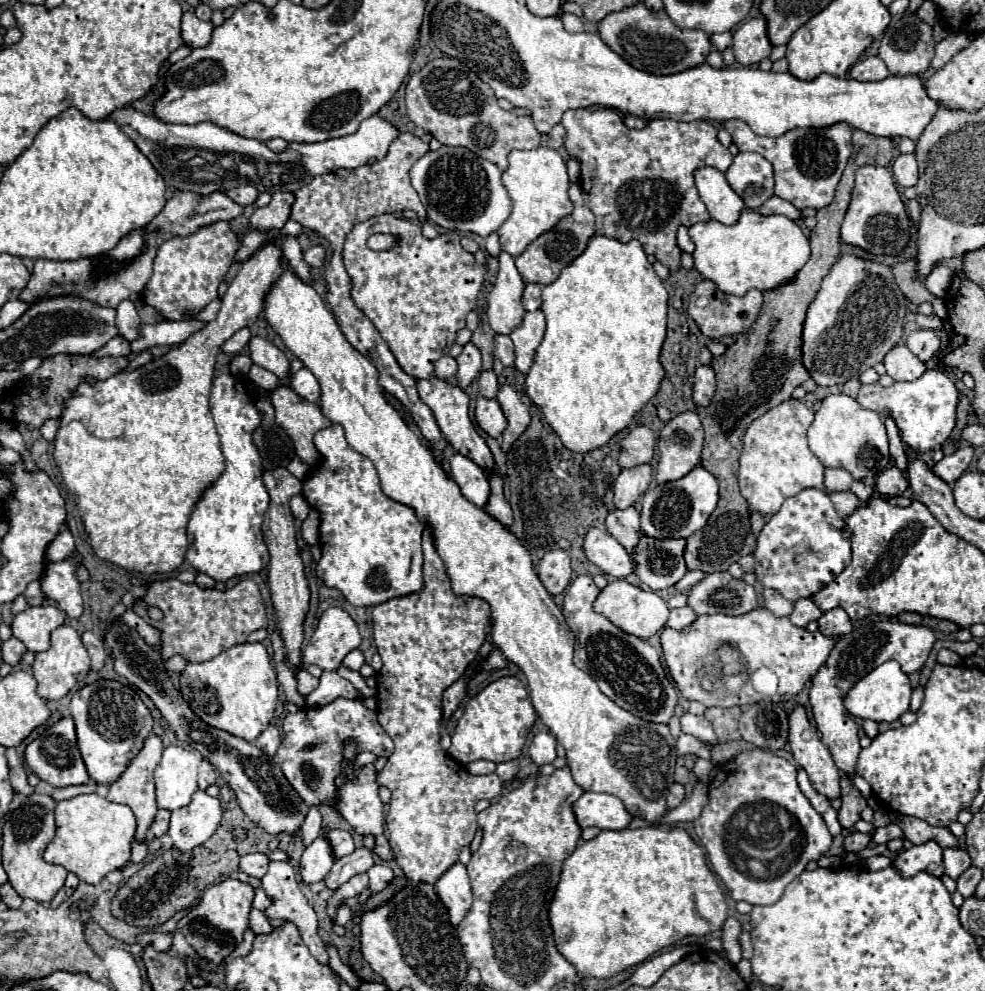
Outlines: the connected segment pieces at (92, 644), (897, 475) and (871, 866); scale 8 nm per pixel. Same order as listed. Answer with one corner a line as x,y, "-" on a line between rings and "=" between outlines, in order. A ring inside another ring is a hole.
86,630
82,634
82,642
92,658
92,670
100,670
104,666
104,660
106,660
106,650
104,650
104,642
92,632
92,630
=
892,466
888,470
884,470
878,478
876,478
876,492
884,494
884,496
902,496
902,492
908,488
906,478
902,476
902,472
=
872,856
872,858
864,860
864,866
868,870
884,870
890,866
890,862
892,862
892,858
888,858
888,856

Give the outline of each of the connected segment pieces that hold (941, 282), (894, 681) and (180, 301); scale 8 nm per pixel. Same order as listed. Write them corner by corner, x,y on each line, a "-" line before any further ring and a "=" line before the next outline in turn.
936,264
932,272
924,278
924,286
926,290
930,290
930,294
942,298
950,286
950,280
952,280
952,270
946,264
=
888,660
880,664
876,670
872,670
868,676
864,676
844,698
846,710
852,716
858,718
870,718
874,722
894,722
898,720
904,712
910,710
910,696
912,696
912,686
908,674
902,672
900,664
896,660
=
216,222
186,238
172,238
164,242
158,248
154,274
142,292
142,300
160,310
166,320
192,318
198,310
218,298
218,286
224,280
238,246
238,236
232,232
228,222

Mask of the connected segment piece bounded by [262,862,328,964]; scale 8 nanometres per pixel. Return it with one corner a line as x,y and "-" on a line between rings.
270,862
270,868
266,872
266,876
262,878
262,888
268,894
268,898
272,900
272,904
266,908
266,916
268,918
278,918
278,920
288,920
294,922
300,928
302,940
306,942
306,946
310,948
310,954
320,962
326,964
328,962
328,952
326,946
322,942
322,938
318,936
318,920
316,920
316,912
314,908
308,904
306,896
300,892
298,882
296,882
296,874
294,868
288,862

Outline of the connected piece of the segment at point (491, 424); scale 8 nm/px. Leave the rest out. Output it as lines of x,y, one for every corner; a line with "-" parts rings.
478,396
478,400
476,400
474,416
476,416
478,426
492,438
500,438
506,424
508,424
500,404
496,400
488,400
488,398
482,398
482,396

